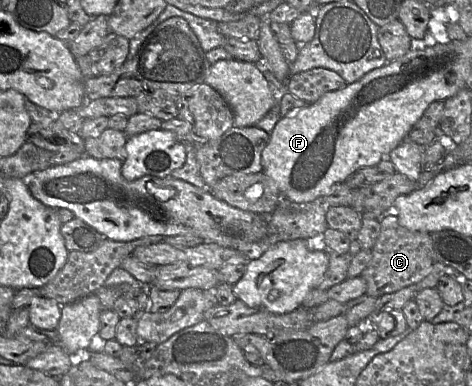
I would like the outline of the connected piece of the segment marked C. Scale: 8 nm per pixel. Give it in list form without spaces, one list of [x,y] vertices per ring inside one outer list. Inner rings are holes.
[[[384,214],[379,221],[380,234],[371,250],[371,260],[360,275],[367,285],[366,294],[375,298],[419,283],[434,263],[430,233],[401,226],[395,214]]]

